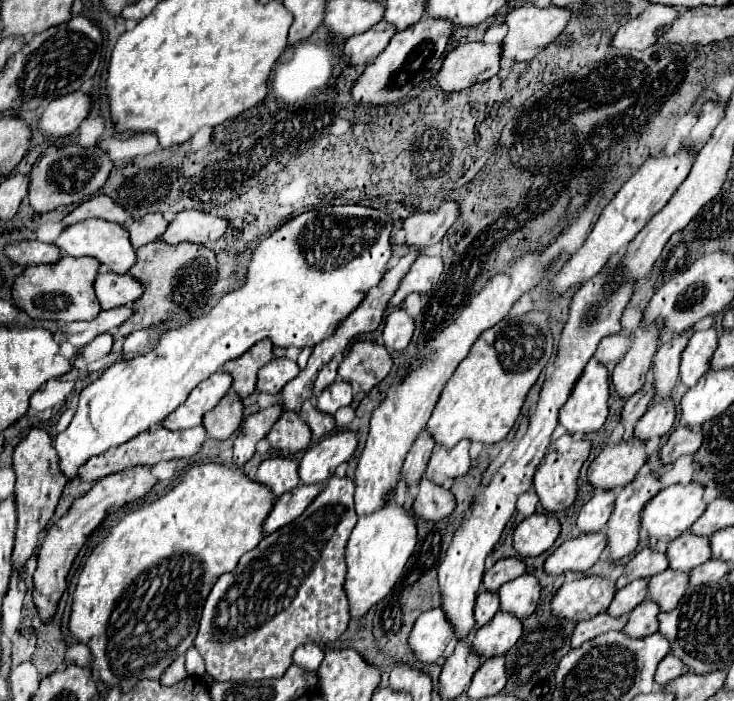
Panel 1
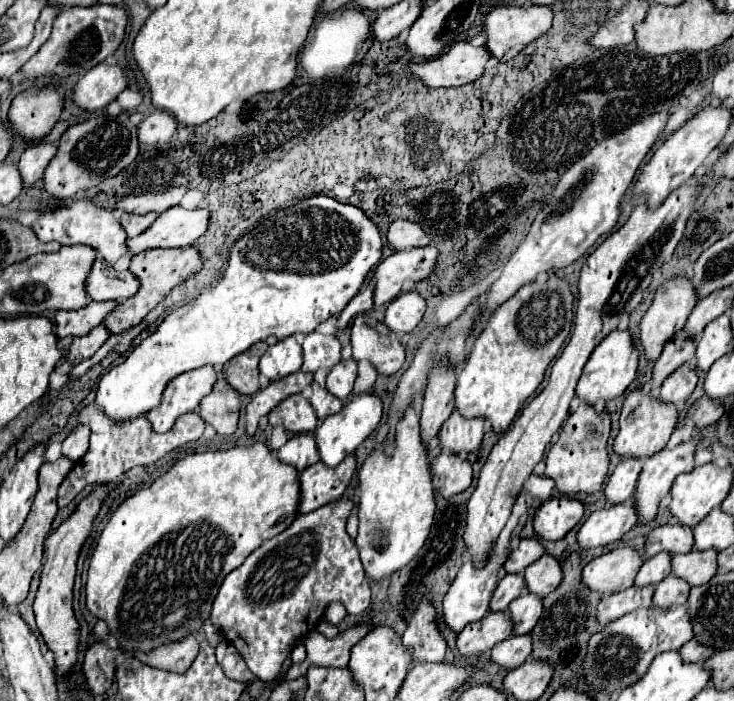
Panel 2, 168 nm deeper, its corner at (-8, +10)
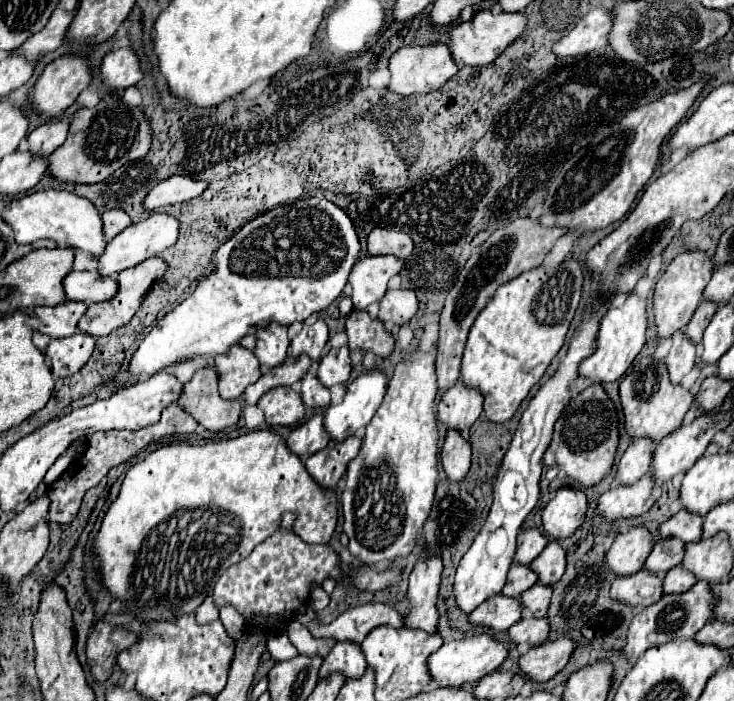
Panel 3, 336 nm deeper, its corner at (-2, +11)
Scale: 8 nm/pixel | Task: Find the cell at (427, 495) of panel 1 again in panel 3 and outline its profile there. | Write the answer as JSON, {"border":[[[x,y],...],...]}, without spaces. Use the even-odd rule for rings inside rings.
{"border":[[[448,430],[440,452],[440,462],[448,480],[464,480],[470,468],[470,444],[460,432]]]}

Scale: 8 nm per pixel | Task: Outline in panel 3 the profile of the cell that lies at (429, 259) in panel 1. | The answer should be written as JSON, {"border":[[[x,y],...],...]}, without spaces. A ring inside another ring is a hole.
{"border":[[[368,256],[358,260],[350,272],[354,308],[366,310],[368,304],[380,302],[386,294],[386,284],[404,268],[404,260],[396,256]]]}

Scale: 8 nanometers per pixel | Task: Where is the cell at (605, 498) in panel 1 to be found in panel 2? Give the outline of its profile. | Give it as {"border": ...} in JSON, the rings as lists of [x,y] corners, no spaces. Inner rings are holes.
{"border":[[[624,457],[618,463],[618,467],[608,477],[608,483],[604,487],[604,493],[606,493],[606,499],[610,505],[624,503],[626,499],[630,499],[634,495],[642,463],[644,463],[644,459],[638,459],[638,457]]]}

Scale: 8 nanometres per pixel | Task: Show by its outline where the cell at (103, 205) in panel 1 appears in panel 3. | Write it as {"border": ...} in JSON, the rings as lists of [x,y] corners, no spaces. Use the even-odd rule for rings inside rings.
{"border":[[[170,176],[168,180],[162,180],[154,190],[148,192],[148,196],[144,198],[144,208],[156,210],[160,206],[192,200],[194,196],[200,196],[206,186],[206,182],[198,182],[188,176]]]}

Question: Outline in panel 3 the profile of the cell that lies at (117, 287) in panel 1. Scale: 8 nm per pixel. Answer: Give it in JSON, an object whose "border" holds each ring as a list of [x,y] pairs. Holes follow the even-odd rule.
{"border":[[[70,272],[64,278],[64,292],[74,302],[102,302],[110,298],[82,298],[82,296],[116,296],[118,280],[112,276],[98,276],[98,272]]]}

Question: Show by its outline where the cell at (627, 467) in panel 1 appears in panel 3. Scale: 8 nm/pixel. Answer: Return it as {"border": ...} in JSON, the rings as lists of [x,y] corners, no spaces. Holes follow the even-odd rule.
{"border":[[[652,356],[640,358],[622,378],[620,382],[620,402],[624,410],[624,428],[626,434],[632,440],[638,438],[648,438],[654,444],[658,444],[664,436],[672,434],[682,426],[682,418],[688,412],[694,396],[682,388],[674,386],[668,380],[666,364],[662,362],[652,362]]]}

